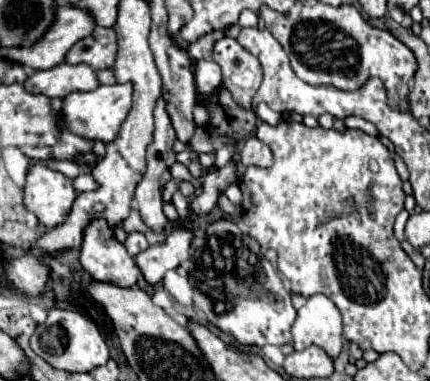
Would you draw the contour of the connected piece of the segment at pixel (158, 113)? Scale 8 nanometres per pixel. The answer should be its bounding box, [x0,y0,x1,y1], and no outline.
[135,96,177,232]

